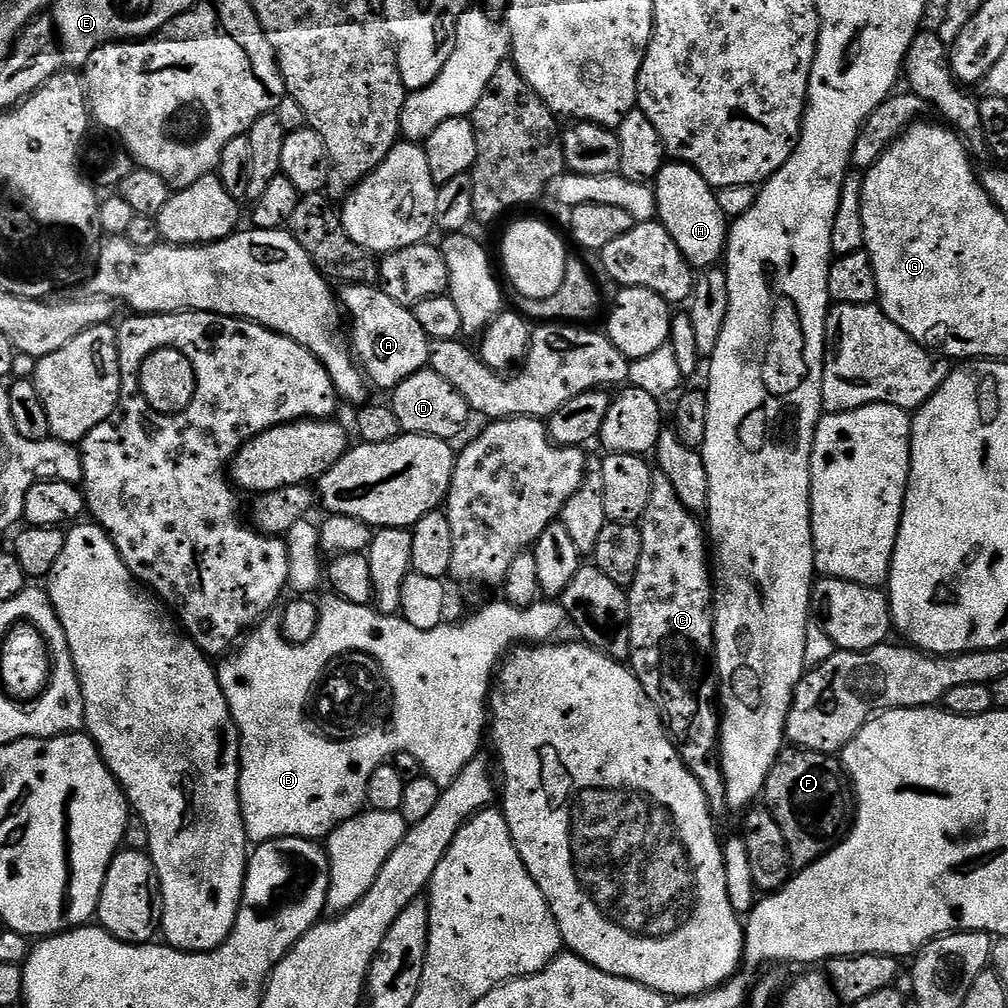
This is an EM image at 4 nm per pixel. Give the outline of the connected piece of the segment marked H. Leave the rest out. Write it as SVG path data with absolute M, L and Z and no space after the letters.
M666 162L656 176L654 191L659 223L663 224L666 230L670 230L670 238L674 238L674 242L678 242L678 250L682 250L686 262L696 270L719 265L726 256L730 220L729 217L722 214L722 206L718 206L717 189L711 188L706 182L706 178L702 178L702 174L698 174L698 170L694 170L689 164Z

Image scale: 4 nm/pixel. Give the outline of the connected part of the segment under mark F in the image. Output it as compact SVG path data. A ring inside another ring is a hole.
M795 746L785 747L768 771L762 800L770 814L774 814L774 822L782 826L782 834L786 834L786 846L790 850L793 869L796 870L808 868L815 860L821 860L829 850L837 848L856 823L856 794L852 787L852 778L843 763L827 752L815 752Z

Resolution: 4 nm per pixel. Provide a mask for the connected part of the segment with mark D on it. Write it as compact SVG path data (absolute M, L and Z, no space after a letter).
M430 367L418 370L418 374L410 374L406 382L391 389L390 406L398 418L398 426L401 433L418 434L430 438L442 438L449 442L456 442L456 439L468 428L468 419L473 419L474 413L468 407L466 398L446 382L446 378L434 374Z

